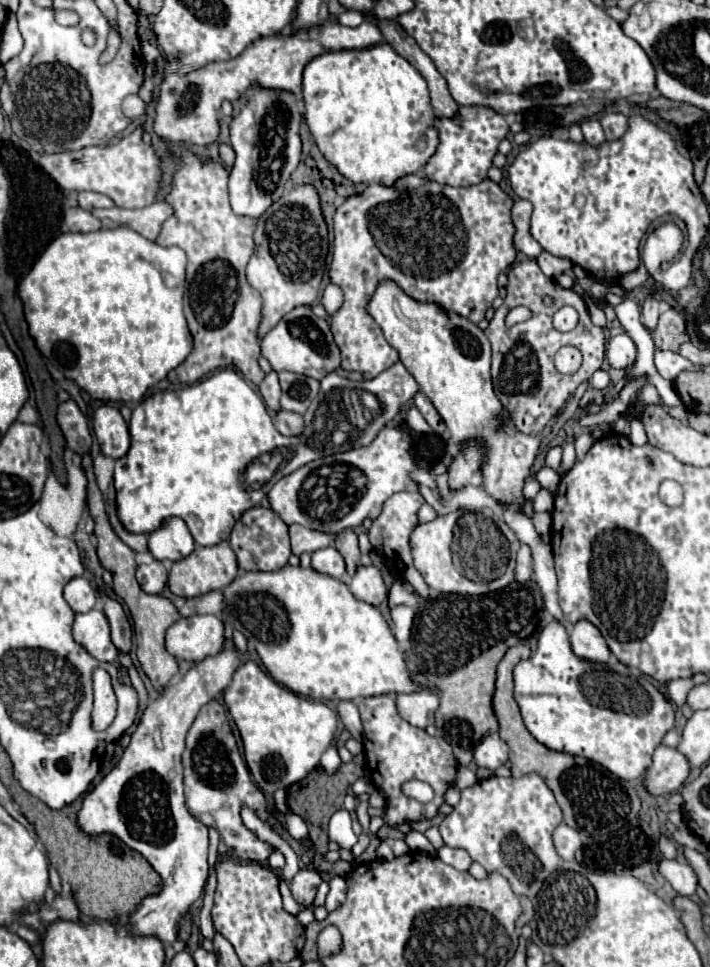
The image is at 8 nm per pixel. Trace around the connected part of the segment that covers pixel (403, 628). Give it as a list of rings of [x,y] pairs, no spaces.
[[[398,605],[392,609],[392,621],[394,621],[394,637],[398,643],[406,641],[412,631],[414,621],[414,609],[408,605]]]

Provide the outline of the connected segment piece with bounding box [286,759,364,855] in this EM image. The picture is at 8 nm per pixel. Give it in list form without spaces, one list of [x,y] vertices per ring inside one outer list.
[[[356,759],[356,763],[360,763],[360,765],[358,767],[342,765],[336,773],[326,773],[322,767],[316,767],[306,779],[302,779],[300,783],[294,783],[292,787],[288,787],[288,799],[286,799],[288,801],[288,809],[292,813],[298,813],[306,821],[306,825],[310,829],[310,837],[312,837],[312,841],[316,845],[316,853],[318,855],[322,855],[328,849],[328,821],[334,815],[334,811],[342,809],[348,785],[354,779],[354,771],[358,769],[364,775],[364,771],[362,771],[362,767],[364,767],[362,763],[364,761]]]

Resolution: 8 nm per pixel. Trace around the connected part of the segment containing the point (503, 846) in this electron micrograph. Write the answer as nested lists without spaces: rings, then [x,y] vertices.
[[[528,773],[520,779],[494,775],[494,777],[474,783],[472,787],[466,787],[462,791],[460,803],[440,823],[440,835],[448,847],[458,847],[458,849],[468,851],[468,855],[474,861],[478,861],[488,873],[504,875],[510,881],[512,891],[516,895],[524,895],[524,897],[532,899],[538,895],[538,891],[542,889],[548,875],[554,873],[560,865],[560,857],[552,843],[552,833],[560,823],[562,823],[562,811],[554,799],[552,791],[548,789],[548,785],[544,783],[544,779],[538,773]]]

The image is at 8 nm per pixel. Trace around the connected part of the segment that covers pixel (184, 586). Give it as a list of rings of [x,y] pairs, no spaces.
[[[222,541],[218,545],[212,547],[196,547],[188,557],[174,561],[172,569],[170,569],[170,577],[168,577],[168,587],[174,595],[180,597],[194,597],[194,595],[204,595],[208,591],[218,591],[224,589],[226,585],[230,585],[230,581],[234,581],[234,577],[238,575],[238,563],[236,563],[236,555],[230,547],[228,541]]]

